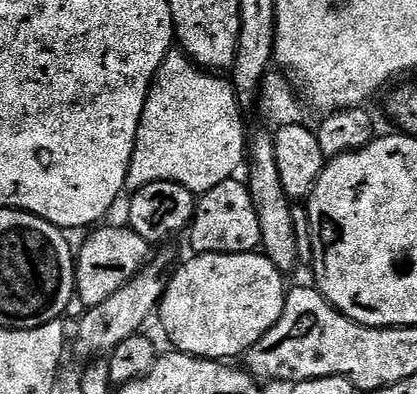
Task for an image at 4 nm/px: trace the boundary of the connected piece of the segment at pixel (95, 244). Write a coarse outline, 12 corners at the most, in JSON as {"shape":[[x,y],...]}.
{"shape":[[129,226],[95,227],[76,252],[76,296],[112,298],[152,245]]}

